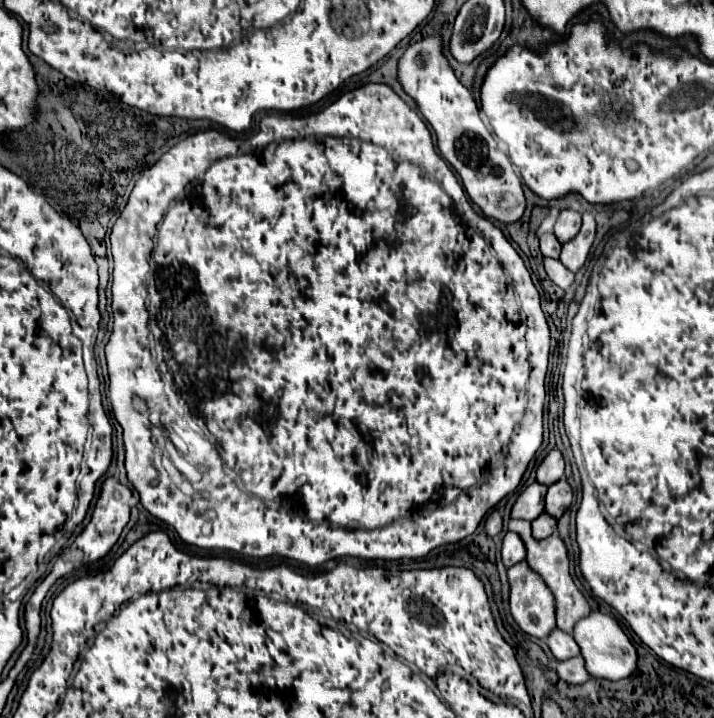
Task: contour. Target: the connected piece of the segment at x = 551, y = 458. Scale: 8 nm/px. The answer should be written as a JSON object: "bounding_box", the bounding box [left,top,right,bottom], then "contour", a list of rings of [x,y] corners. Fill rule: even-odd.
{"bounding_box":[536,449,564,485],"contour":[[[552,449],[536,471],[536,481],[542,485],[552,485],[564,477],[564,459],[558,449]]]}

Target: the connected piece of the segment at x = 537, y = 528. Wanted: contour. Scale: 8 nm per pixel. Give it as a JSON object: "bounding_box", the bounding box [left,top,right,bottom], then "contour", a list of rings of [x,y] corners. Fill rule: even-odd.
{"bounding_box":[532,515,556,539],"contour":[[[540,515],[540,517],[536,517],[534,521],[532,521],[532,535],[536,537],[536,539],[546,539],[546,537],[550,537],[552,533],[556,531],[556,519],[554,517],[550,517],[550,515]]]}

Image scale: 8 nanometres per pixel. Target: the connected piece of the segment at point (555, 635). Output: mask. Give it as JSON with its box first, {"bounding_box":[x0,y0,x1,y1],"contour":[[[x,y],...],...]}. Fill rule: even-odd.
{"bounding_box":[546,629,580,661],"contour":[[[554,629],[550,633],[550,637],[546,639],[552,655],[556,661],[564,661],[564,659],[572,659],[576,655],[580,655],[580,647],[576,645],[574,637],[570,633],[564,633],[560,629]]]}

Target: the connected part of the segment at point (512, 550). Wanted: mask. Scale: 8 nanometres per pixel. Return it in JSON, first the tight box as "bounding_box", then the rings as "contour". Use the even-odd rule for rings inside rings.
{"bounding_box":[502,533,526,567],"contour":[[[506,533],[504,541],[502,541],[502,563],[504,567],[512,567],[520,561],[526,559],[526,547],[522,543],[522,539],[516,533]]]}

